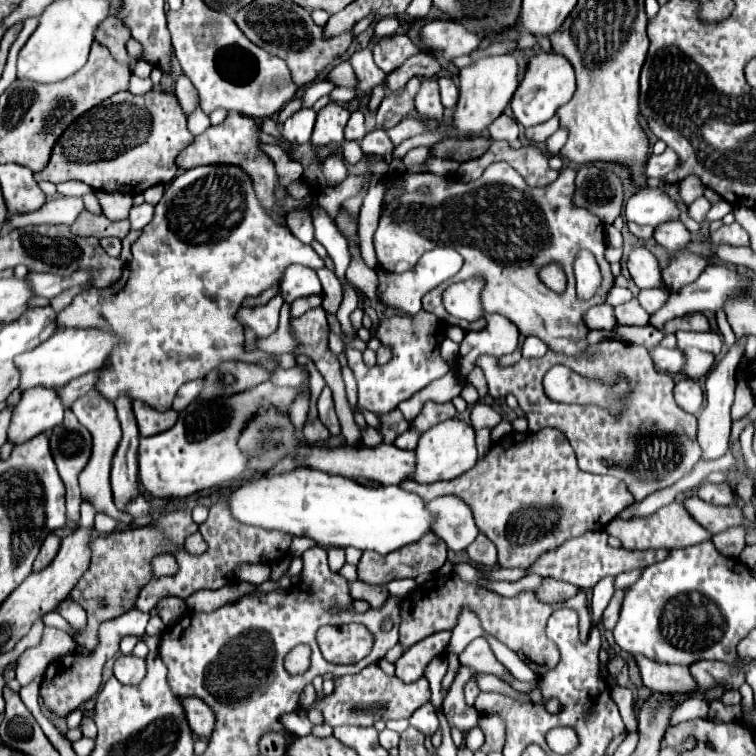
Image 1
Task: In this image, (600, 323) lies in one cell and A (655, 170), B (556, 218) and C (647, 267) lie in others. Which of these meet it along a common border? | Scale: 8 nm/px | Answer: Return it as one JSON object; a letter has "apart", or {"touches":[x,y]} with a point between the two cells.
{"A":"apart","B":{"touches":[587,311]},"C":"apart"}

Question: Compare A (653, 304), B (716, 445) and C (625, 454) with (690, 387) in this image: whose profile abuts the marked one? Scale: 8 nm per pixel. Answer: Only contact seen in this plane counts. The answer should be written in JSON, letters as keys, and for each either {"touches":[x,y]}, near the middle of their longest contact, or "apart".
{"A":"apart","B":{"touches":[704,399]},"C":{"touches":[677,402]}}

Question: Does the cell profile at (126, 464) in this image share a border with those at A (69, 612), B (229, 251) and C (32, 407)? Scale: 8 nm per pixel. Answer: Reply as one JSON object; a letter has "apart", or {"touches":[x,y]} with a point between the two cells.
{"A":"apart","B":{"touches":[126,396]},"C":"apart"}

